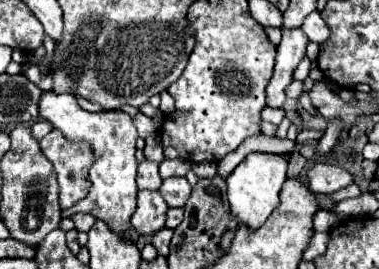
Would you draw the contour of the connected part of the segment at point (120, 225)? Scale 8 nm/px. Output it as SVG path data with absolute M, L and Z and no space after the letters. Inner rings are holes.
M41 92L39 100L39 116L43 120L49 120L57 130L63 132L63 136L71 140L87 140L95 152L95 166L89 170L91 178L91 194L83 200L77 202L69 212L77 214L91 214L97 220L107 222L109 230L115 234L123 234L129 242L139 240L139 232L131 226L131 216L137 208L137 160L135 160L135 140L137 140L137 130L133 126L133 120L125 112L101 112L101 114L91 114L85 112L77 106L75 98L67 92L55 94L55 92Z

